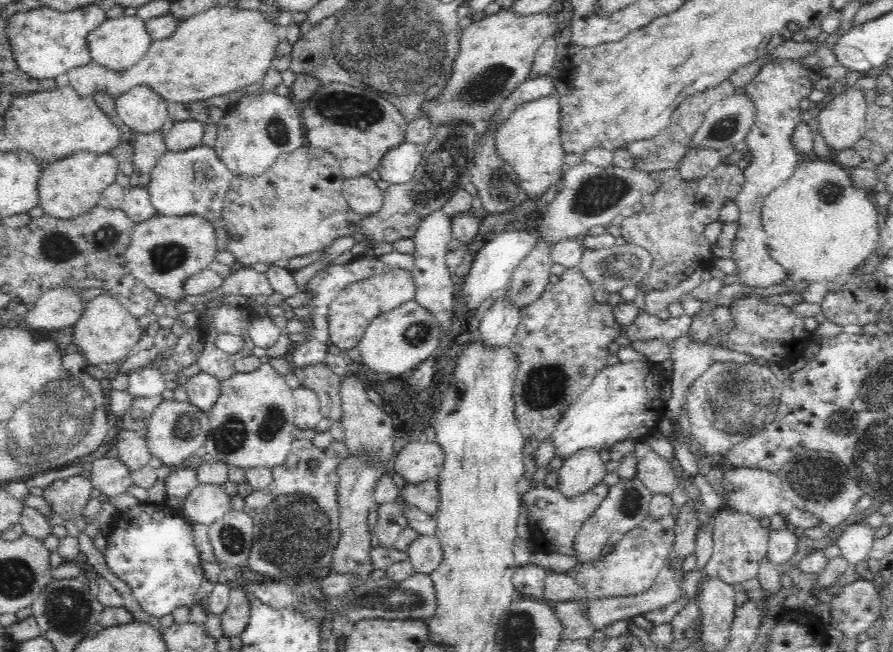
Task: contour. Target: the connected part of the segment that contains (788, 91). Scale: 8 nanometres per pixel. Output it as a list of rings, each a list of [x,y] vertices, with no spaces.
[[[798,59],[766,64],[758,72],[758,76],[745,87],[745,93],[755,101],[758,118],[745,139],[747,150],[744,162],[745,178],[741,191],[734,200],[739,208],[739,218],[736,222],[738,233],[732,247],[731,258],[736,265],[734,272],[738,286],[776,288],[788,278],[783,268],[773,262],[768,254],[767,235],[761,223],[761,210],[766,196],[778,186],[782,186],[802,160],[801,154],[791,147],[789,138],[803,114],[800,110],[800,101],[808,98],[814,90],[806,77],[809,69]]]

